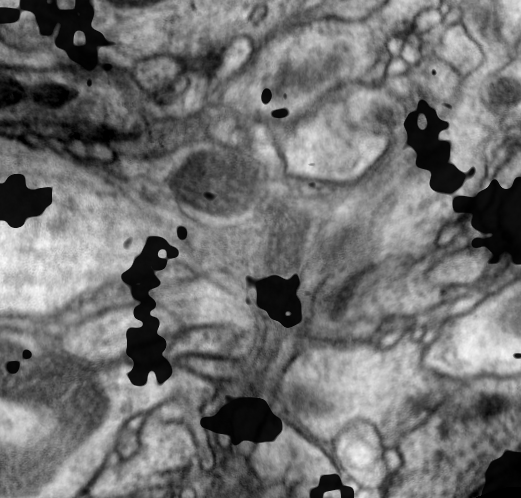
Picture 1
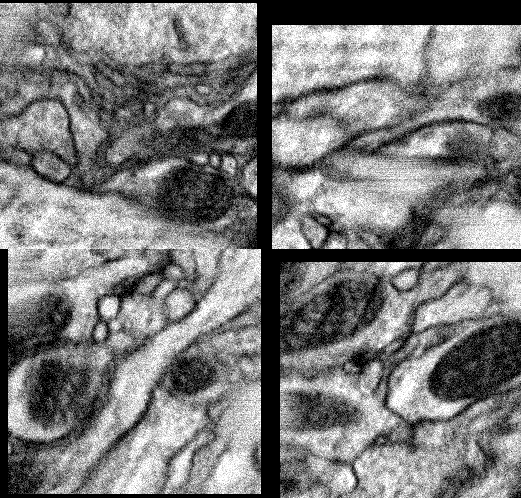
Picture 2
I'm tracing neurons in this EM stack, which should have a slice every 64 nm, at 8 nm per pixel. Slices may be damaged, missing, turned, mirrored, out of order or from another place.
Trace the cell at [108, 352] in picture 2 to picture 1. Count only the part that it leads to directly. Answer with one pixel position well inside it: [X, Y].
[381, 109]

